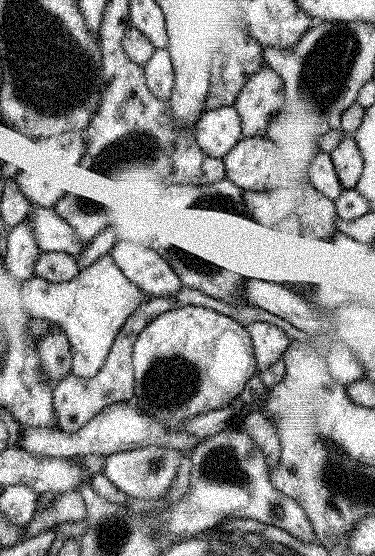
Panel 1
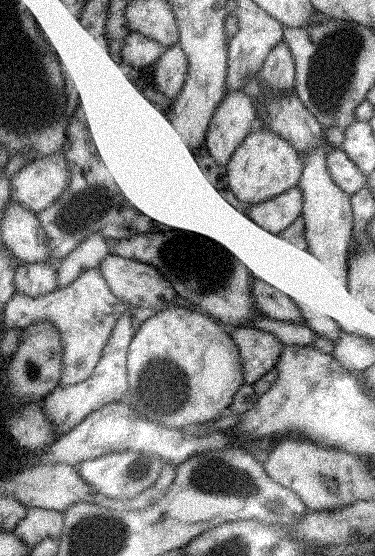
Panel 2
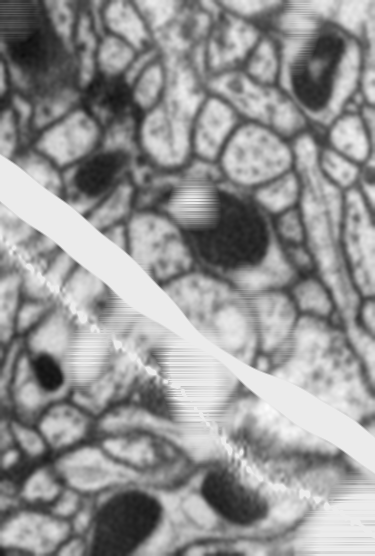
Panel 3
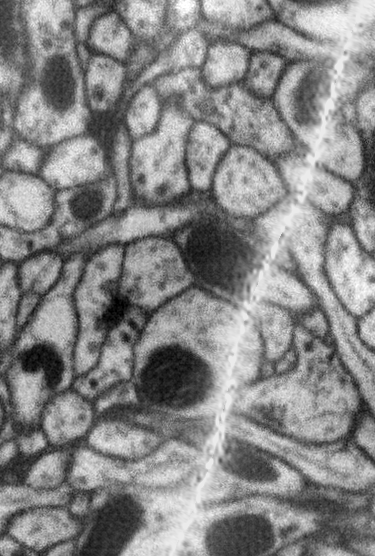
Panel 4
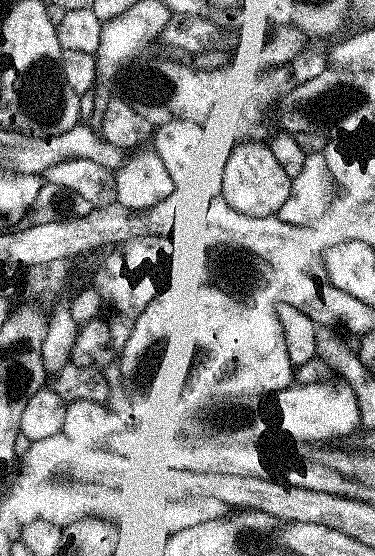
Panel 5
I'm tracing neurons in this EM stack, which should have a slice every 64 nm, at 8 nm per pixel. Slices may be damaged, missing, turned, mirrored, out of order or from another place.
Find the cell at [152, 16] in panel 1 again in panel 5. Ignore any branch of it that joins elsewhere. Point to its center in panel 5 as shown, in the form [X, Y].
[80, 30]

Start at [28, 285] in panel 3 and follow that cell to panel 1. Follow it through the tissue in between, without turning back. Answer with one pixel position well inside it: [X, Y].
[57, 268]

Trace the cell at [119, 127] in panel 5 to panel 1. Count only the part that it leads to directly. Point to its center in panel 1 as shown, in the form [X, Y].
[159, 76]

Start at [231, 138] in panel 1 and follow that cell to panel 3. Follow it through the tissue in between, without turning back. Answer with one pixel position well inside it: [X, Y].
[217, 119]

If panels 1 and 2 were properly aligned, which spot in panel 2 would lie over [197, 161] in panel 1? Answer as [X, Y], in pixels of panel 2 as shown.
[205, 162]

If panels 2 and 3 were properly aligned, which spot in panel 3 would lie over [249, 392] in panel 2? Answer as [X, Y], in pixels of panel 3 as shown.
[263, 361]

